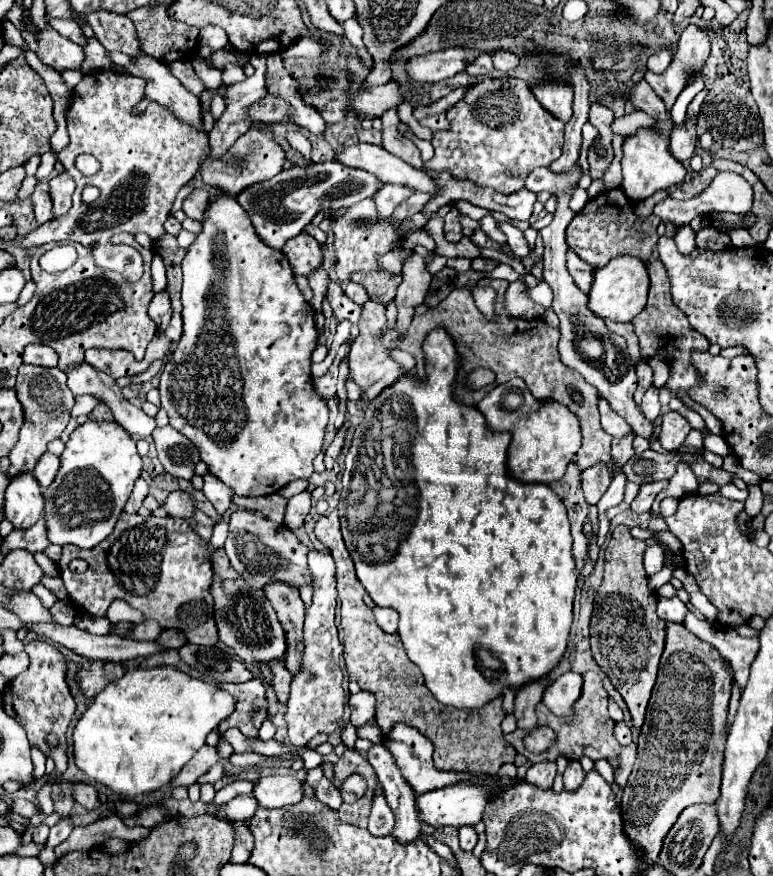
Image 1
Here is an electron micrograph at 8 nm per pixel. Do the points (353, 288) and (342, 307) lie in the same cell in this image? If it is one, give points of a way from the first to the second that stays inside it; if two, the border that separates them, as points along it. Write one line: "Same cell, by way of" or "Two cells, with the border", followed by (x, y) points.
Two cells, with the border (344, 289), (346, 296), (348, 296), (350, 300), (353, 300), (355, 304), (358, 304), (362, 307)

